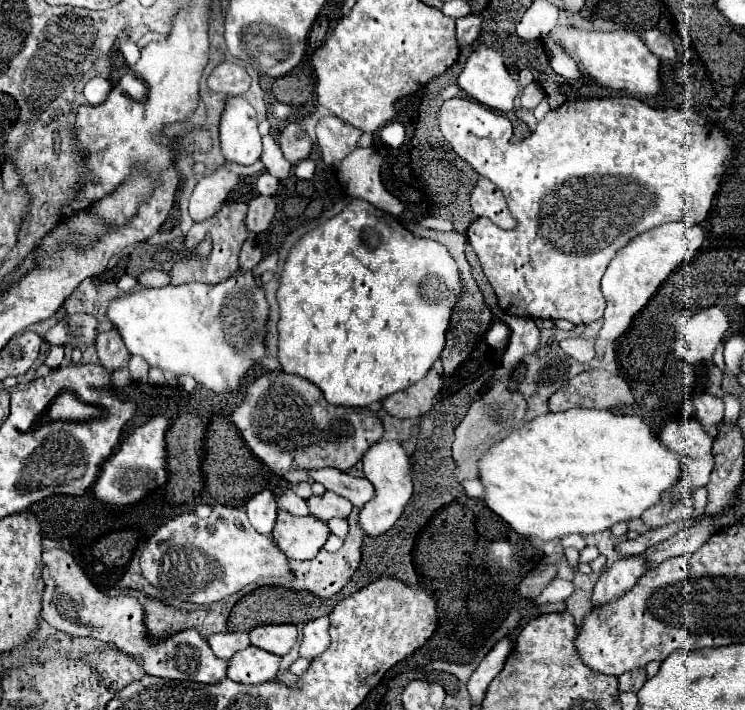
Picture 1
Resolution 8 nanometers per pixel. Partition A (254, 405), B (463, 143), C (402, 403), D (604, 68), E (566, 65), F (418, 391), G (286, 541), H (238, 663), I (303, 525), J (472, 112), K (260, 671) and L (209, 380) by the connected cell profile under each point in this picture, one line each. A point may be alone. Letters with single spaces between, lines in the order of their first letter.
A
B J
C F
D
E
G I
H K
L

